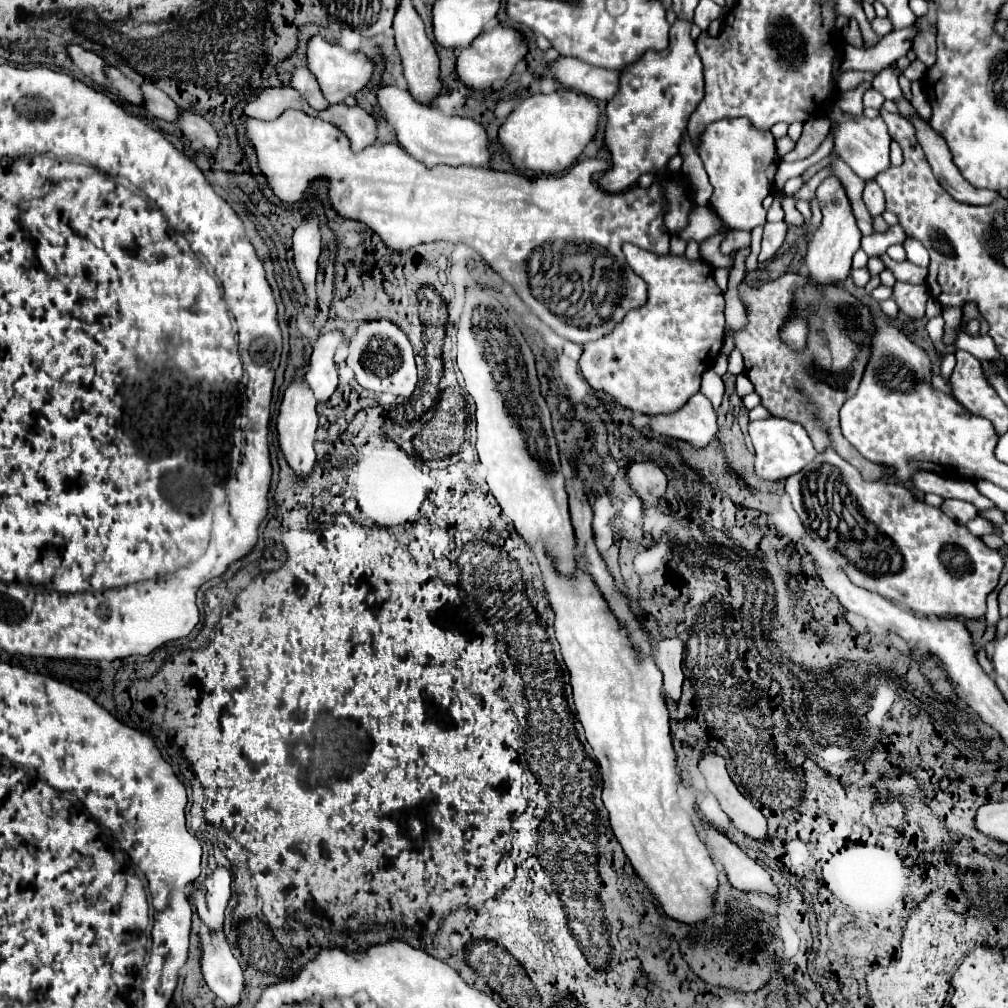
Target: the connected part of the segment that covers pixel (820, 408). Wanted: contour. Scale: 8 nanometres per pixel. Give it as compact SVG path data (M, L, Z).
M784 274L758 288L742 282L738 286L738 296L746 308L748 324L742 330L730 332L730 336L744 356L746 376L754 384L754 392L762 398L762 406L770 414L800 422L810 434L810 440L818 452L832 444L844 460L858 468L864 480L878 480L882 472L880 466L858 454L858 450L846 442L838 424L838 410L856 392L870 358L870 308L842 290L842 286L828 288L818 304L818 314L810 324L806 350L802 354L794 354L780 342L778 330L790 314L792 292L802 284L806 284L806 278L800 274Z

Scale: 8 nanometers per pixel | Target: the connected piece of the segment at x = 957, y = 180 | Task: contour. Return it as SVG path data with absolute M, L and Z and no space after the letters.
M910 116L908 122L914 126L914 130L918 130L918 142L922 142L926 160L930 162L930 168L934 170L934 176L938 178L938 182L942 182L942 188L948 190L952 198L956 198L958 202L976 204L976 206L986 206L1000 198L1000 192L974 188L962 178L962 174L952 162L946 142L938 138L938 134L928 126L926 120L922 120L920 116Z

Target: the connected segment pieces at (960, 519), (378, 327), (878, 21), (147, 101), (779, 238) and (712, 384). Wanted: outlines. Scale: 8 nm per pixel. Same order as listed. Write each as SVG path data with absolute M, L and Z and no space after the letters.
M944 500L942 506L940 506L940 510L942 510L950 520L954 520L954 522L958 522L958 524L968 524L968 522L978 514L978 510L976 510L972 504L968 504L968 502L958 502L958 500Z
M390 320L362 322L350 340L348 366L354 370L356 380L362 388L374 392L392 392L394 396L412 396L418 376L412 356L412 344L408 336Z
M878 16L870 22L870 26L872 26L872 30L874 30L878 36L886 36L886 34L892 30L890 20L888 20L888 18L878 18Z
M142 84L140 90L142 90L142 96L144 96L142 106L148 114L152 114L154 118L168 120L168 122L176 120L176 116L180 112L180 106L176 106L176 102L172 98L168 98L162 90L158 90L152 84Z
M766 222L762 232L762 248L758 254L758 262L766 262L772 256L778 254L778 248L782 246L786 236L786 224L784 222Z
M706 370L702 374L702 384L700 384L700 392L706 394L712 400L712 406L718 408L724 396L724 382L722 378L714 372L714 370Z

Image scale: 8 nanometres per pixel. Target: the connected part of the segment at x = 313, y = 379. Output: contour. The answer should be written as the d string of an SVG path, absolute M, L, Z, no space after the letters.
M328 332L320 336L314 346L314 354L310 356L310 370L306 372L306 382L314 390L318 402L328 402L338 386L334 352L344 340L350 340L350 336L344 332Z

